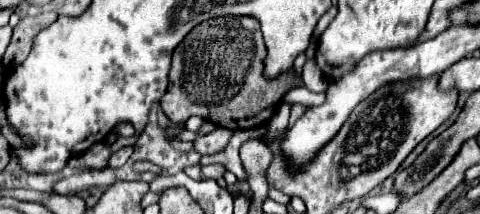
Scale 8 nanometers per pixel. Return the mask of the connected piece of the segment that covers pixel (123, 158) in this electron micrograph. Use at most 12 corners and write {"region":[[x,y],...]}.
{"region":[[124,147],[110,157],[108,167],[118,169],[130,159],[134,147]]}

